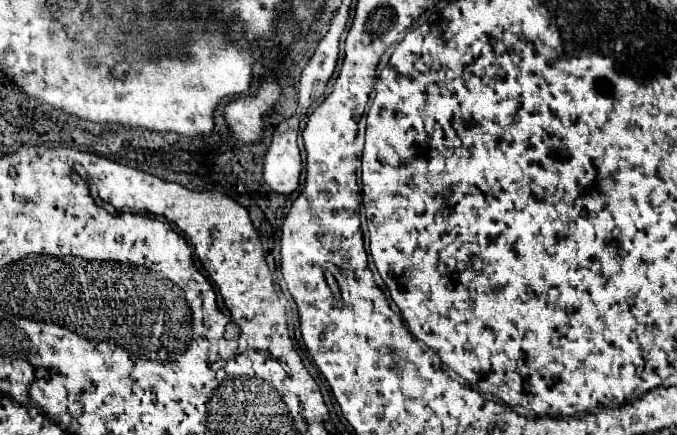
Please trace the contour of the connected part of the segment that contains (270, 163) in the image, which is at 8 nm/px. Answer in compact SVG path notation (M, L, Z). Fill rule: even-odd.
M295 118L283 120L277 126L273 142L265 154L265 182L279 194L291 194L299 186L301 154L297 134L299 122L295 122Z

